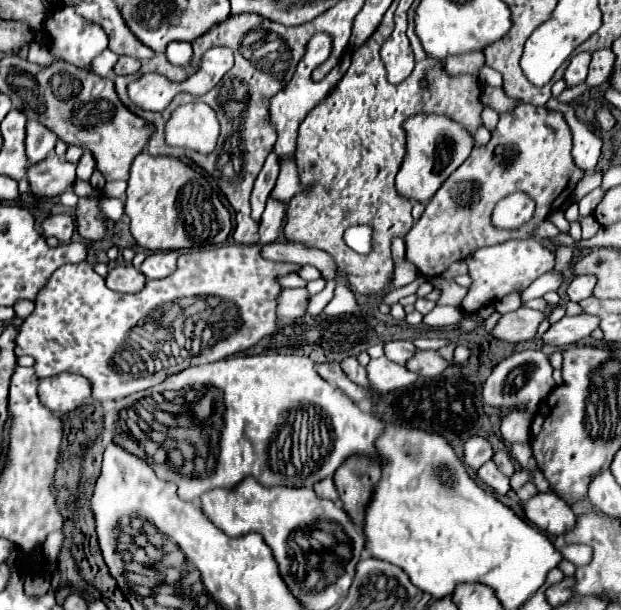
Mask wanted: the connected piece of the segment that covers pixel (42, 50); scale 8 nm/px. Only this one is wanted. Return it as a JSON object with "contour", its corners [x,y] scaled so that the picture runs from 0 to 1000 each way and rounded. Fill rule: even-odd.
{"contour":[[[48,69],[48,75],[45,75],[45,98],[48,102],[58,102],[58,105],[84,105],[84,102],[90,102],[93,95],[84,95],[84,89],[74,82],[74,75],[68,75],[68,72],[61,72],[61,69]]]}

